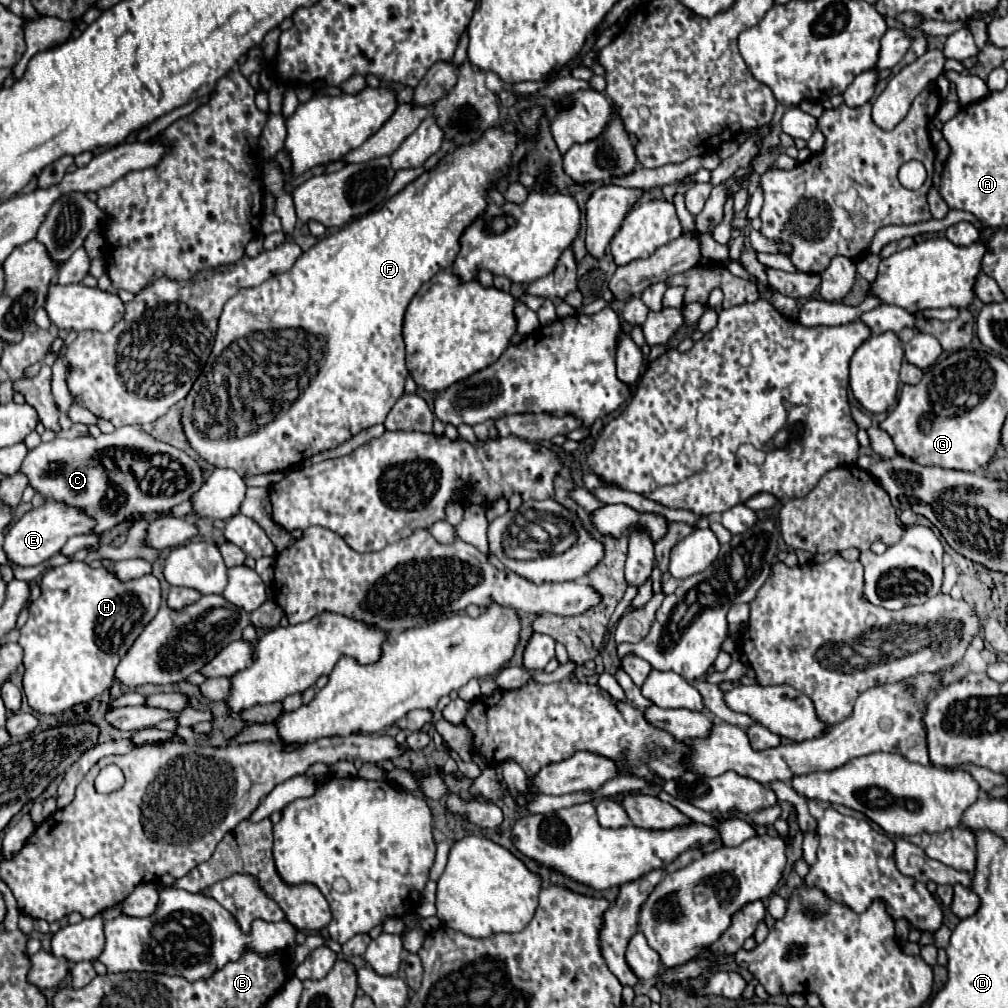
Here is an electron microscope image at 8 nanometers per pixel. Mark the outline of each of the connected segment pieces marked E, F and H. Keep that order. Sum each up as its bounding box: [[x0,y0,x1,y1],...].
[[4,501,94,565],[182,105,544,477],[18,563,160,713]]

